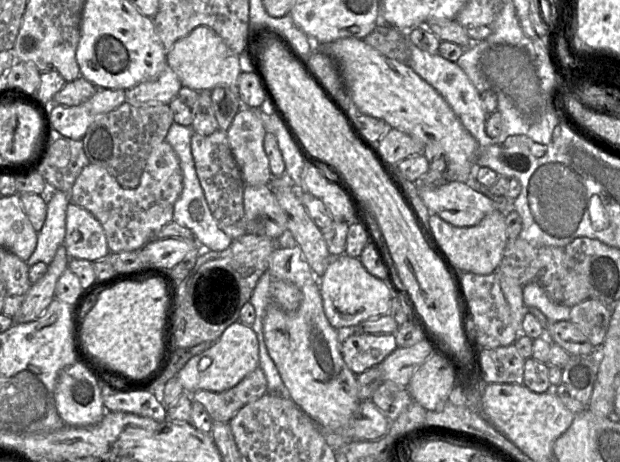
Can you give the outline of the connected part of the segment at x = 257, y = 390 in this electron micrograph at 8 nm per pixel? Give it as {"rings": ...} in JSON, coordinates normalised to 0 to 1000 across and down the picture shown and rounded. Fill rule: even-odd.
{"rings":[[[415,794],[382,833],[361,848],[319,844],[308,855],[311,870],[324,872],[342,911],[368,916],[397,874],[432,851],[424,801]]]}

